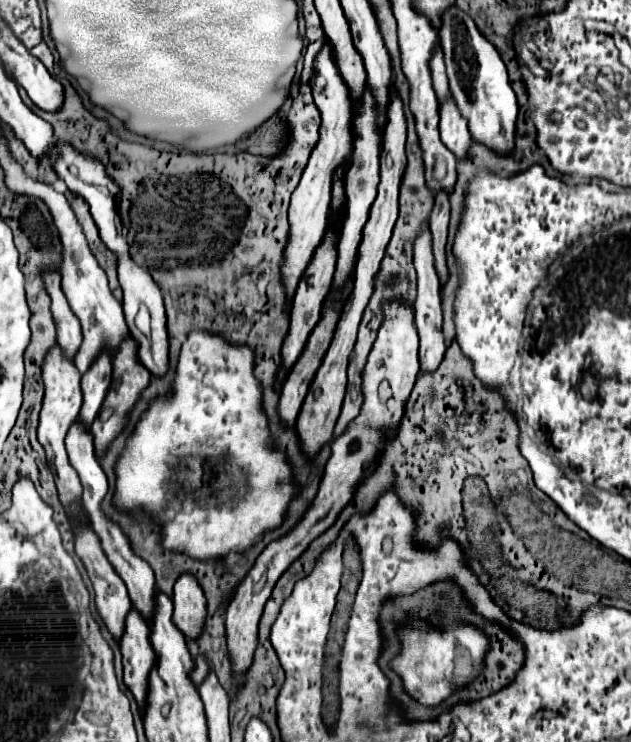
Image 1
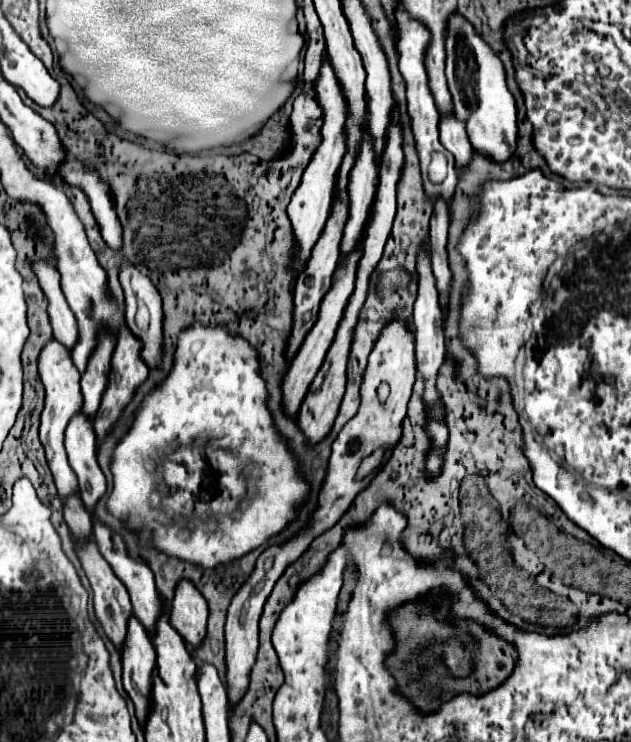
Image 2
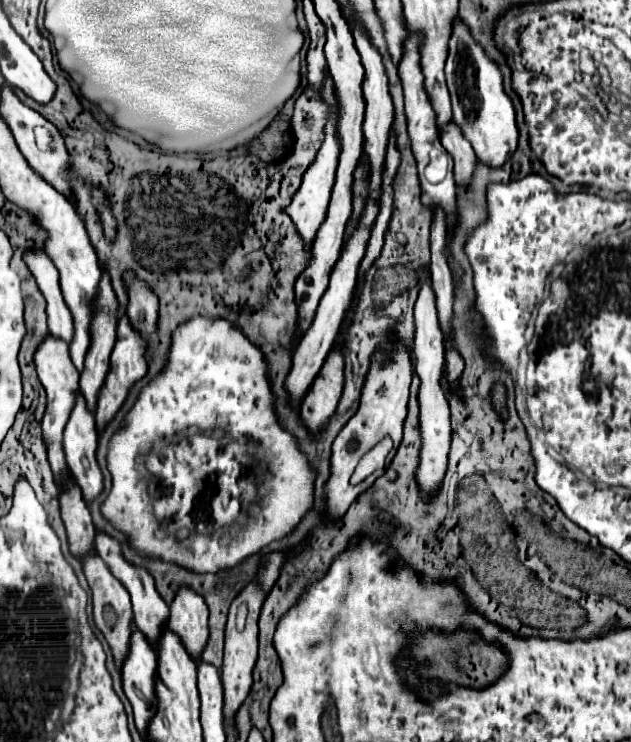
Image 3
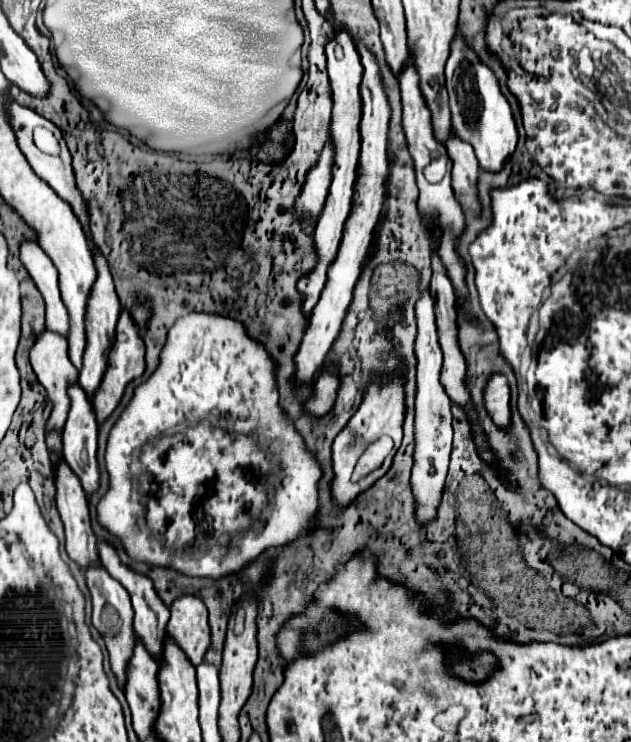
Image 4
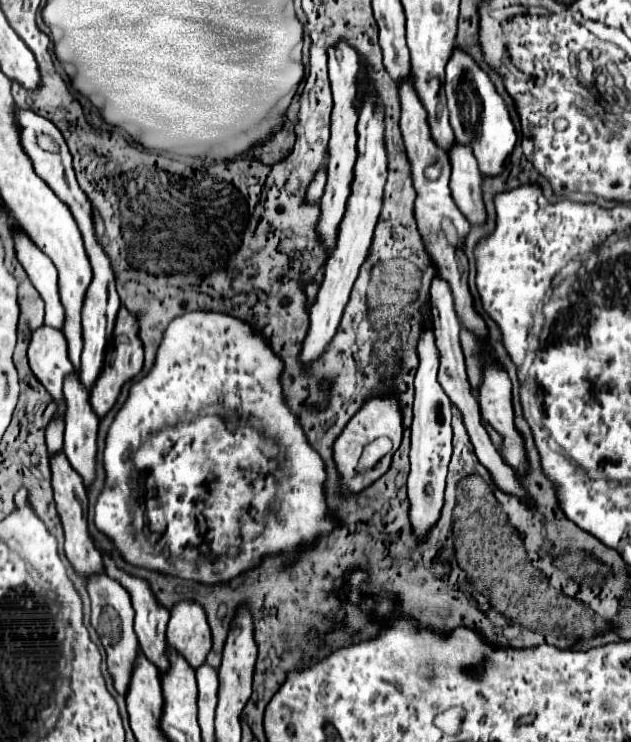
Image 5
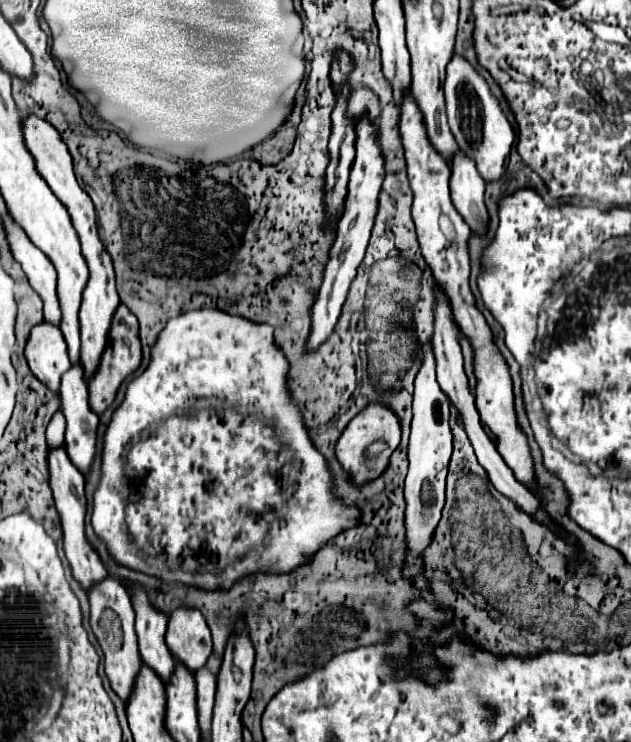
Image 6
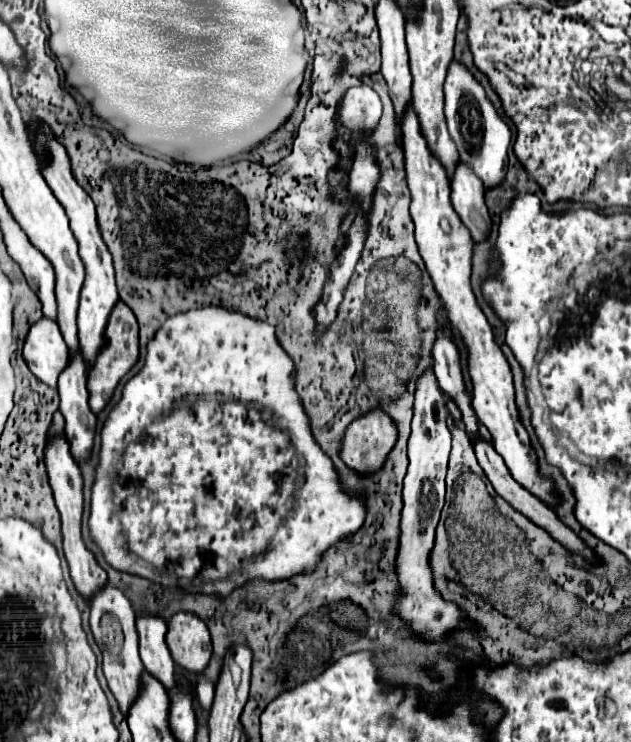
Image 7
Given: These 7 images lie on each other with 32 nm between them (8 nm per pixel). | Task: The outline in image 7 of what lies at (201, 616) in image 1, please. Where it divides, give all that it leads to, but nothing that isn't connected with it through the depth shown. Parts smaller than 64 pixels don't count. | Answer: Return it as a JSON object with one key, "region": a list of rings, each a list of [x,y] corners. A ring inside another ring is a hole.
{"region":[[[176,614],[168,622],[166,644],[172,652],[172,660],[176,662],[176,666],[194,674],[204,672],[212,658],[210,632],[198,616]]]}

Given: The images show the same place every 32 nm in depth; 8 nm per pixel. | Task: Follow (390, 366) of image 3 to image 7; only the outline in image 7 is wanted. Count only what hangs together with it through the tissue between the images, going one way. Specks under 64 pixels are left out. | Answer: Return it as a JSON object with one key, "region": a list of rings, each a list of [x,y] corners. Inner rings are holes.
{"region":[[[372,410],[352,422],[344,434],[340,456],[346,466],[358,472],[376,472],[392,450],[396,436],[398,432],[390,416],[382,410]]]}

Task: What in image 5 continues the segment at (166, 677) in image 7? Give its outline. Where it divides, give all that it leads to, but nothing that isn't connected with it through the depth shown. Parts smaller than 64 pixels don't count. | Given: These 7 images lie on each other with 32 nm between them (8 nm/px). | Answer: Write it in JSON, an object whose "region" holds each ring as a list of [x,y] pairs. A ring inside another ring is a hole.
{"region":[[[110,556],[104,558],[104,566],[106,566],[106,574],[112,576],[114,580],[118,580],[118,582],[128,590],[128,594],[132,596],[132,606],[134,606],[134,610],[136,610],[134,630],[136,630],[136,636],[138,636],[142,654],[144,654],[146,660],[152,662],[162,674],[168,672],[168,668],[170,668],[170,658],[168,658],[168,644],[166,644],[166,624],[168,624],[170,612],[168,612],[166,608],[160,608],[160,604],[156,604],[156,598],[152,596],[150,586],[148,586],[146,580],[140,580],[140,578],[134,578],[134,576],[124,574],[122,570],[116,568],[116,562],[114,562]]]}

